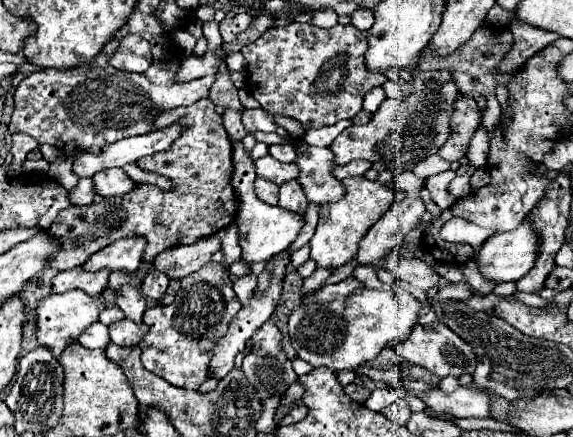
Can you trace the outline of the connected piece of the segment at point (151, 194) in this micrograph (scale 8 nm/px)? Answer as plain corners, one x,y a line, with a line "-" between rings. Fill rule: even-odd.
201,98
191,106
167,110
157,118
155,128
169,126
171,122
183,122
183,126
187,126
183,138
179,138
171,150
153,154
151,158
141,158
137,164
143,170
171,178
177,188
173,192
163,192
157,186
139,184
123,198
107,198
107,202
101,204
71,206
63,210
63,214
59,214
59,218
49,228
53,234
63,236
63,252
55,254
51,268
79,268
101,248
119,238
135,234
147,238
143,260
153,260
159,252
175,244
197,242
199,238
211,236
235,220
237,198
231,186
233,146
223,128
221,114
215,110
215,104
209,98

